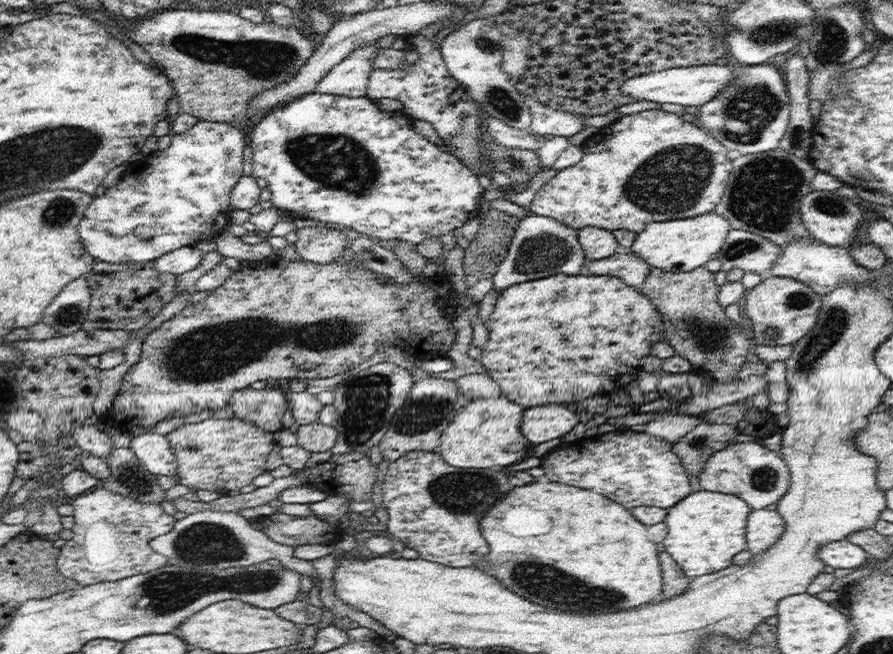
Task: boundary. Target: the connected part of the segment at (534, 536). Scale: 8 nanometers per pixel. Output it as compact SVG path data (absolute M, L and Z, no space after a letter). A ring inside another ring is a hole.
M540 478L532 484L526 486L518 486L514 490L510 490L510 494L506 494L492 510L490 514L486 514L486 518L481 518L480 526L482 526L482 534L488 540L490 548L488 562L492 573L508 590L514 590L518 596L536 602L540 606L546 608L558 608L558 610L566 610L566 612L574 612L574 614L602 614L602 612L620 612L620 610L628 610L634 606L642 606L648 604L652 600L658 600L656 596L662 594L662 570L660 570L660 562L658 562L658 546L648 538L648 526L644 526L642 522L638 522L630 510L626 510L624 506L620 506L618 502L602 496L602 494L594 494L590 490L582 490L576 486L566 486L560 482L550 482L548 478Z

